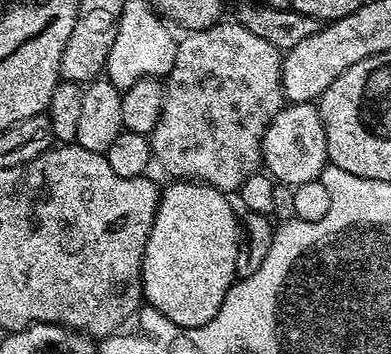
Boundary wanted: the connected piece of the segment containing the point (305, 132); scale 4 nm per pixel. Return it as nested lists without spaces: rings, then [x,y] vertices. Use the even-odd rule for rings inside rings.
[[[287,103],[278,111],[262,139],[262,162],[265,171],[279,184],[297,186],[321,177],[328,166],[326,135],[322,116],[313,103]]]

